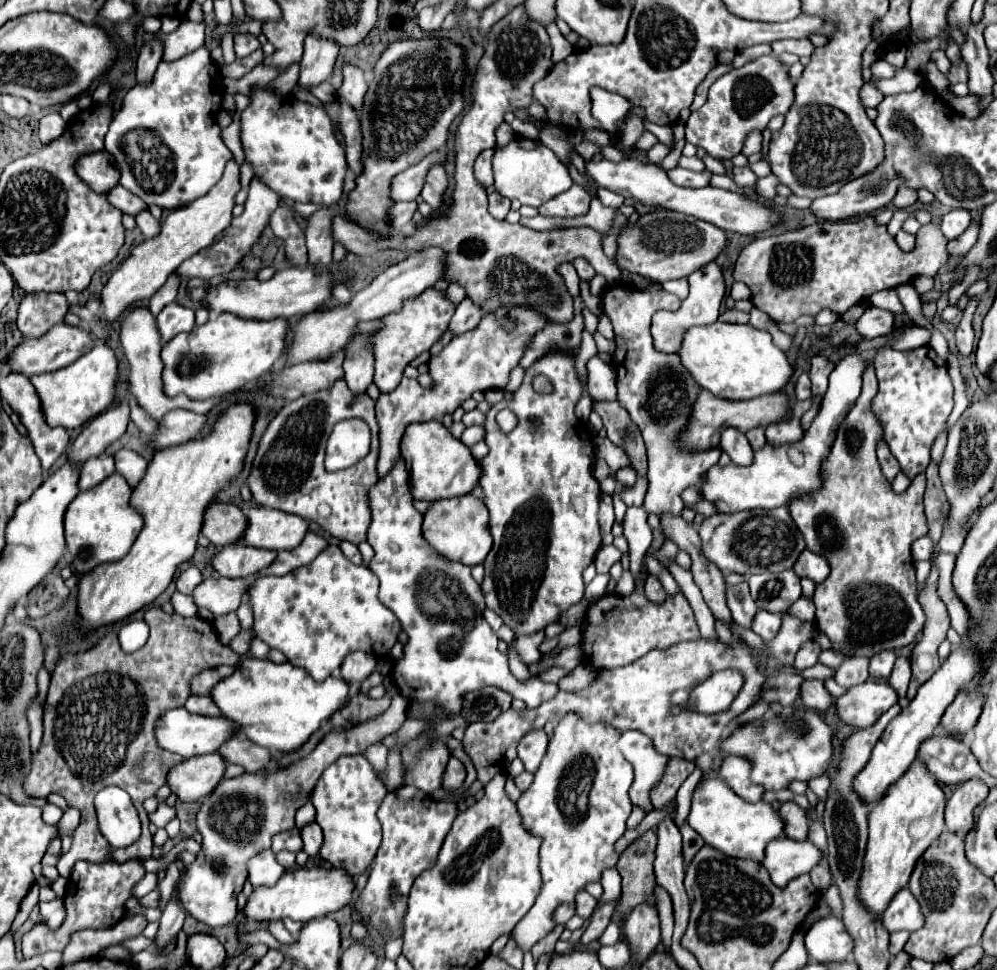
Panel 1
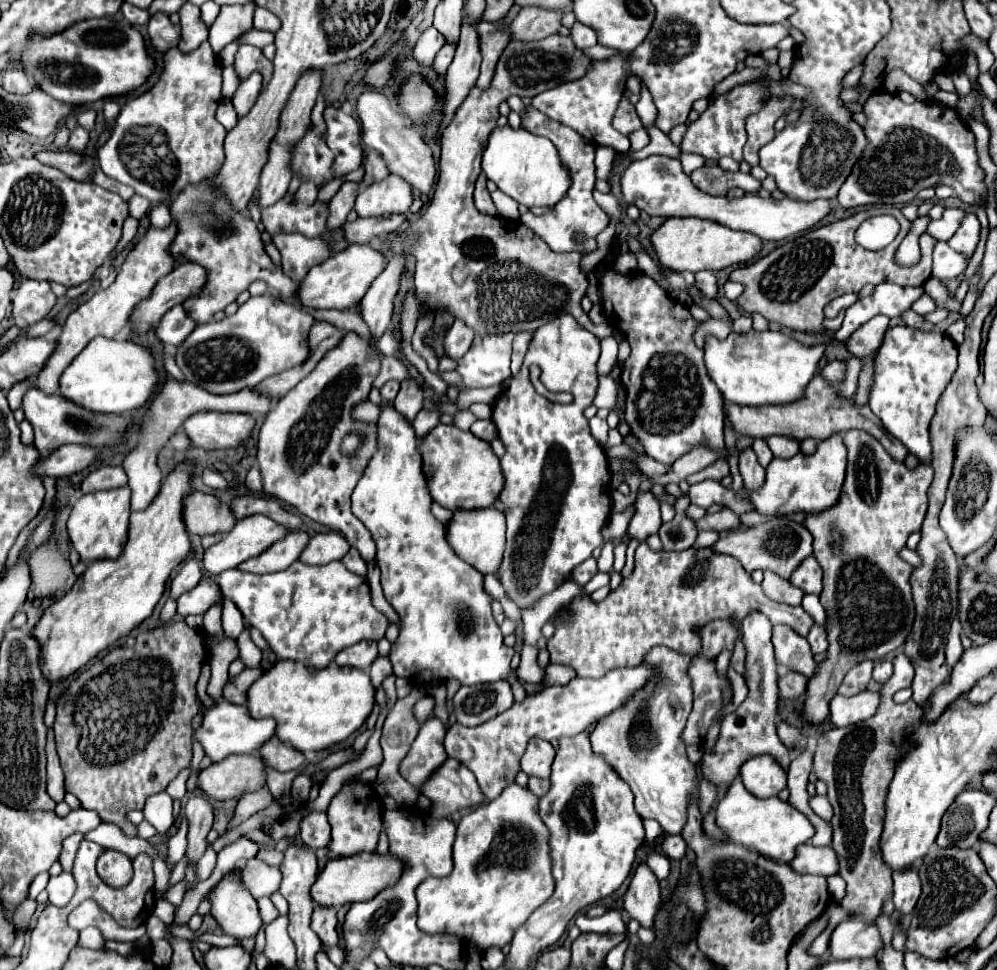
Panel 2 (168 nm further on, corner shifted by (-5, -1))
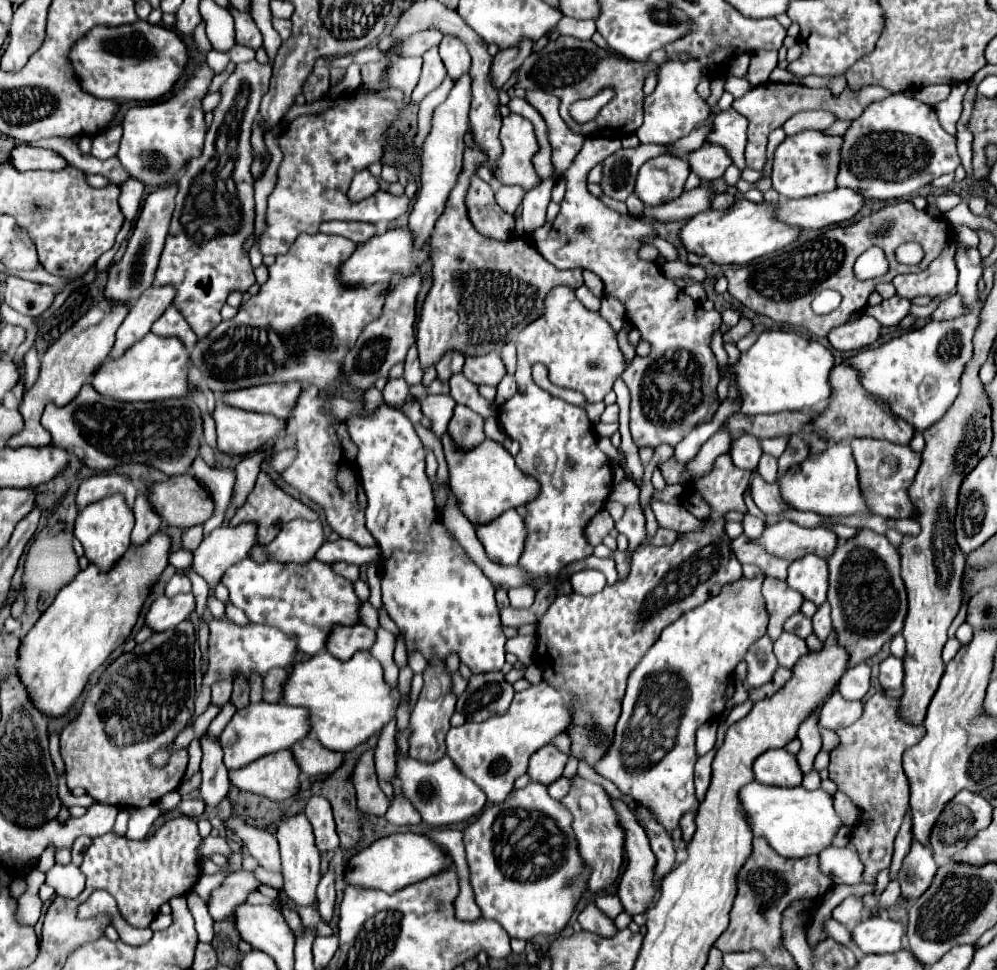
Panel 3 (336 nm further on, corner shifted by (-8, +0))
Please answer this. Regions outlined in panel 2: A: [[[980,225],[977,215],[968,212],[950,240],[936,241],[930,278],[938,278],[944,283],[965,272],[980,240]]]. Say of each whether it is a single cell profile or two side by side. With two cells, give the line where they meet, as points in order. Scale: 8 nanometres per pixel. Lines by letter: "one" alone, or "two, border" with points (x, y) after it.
A: two, border (947, 241), (955, 251), (958, 251), (967, 260)

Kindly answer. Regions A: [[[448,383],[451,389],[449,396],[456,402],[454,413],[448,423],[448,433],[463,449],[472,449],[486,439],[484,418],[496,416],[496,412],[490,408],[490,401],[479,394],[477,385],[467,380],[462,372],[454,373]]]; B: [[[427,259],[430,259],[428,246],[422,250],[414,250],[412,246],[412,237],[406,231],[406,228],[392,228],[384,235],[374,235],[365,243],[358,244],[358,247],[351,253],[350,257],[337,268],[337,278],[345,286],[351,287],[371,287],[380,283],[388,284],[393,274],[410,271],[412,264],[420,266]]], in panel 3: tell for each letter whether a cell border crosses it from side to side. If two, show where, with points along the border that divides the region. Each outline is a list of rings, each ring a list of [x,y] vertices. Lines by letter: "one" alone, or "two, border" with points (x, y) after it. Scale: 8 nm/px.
A: two, border (456, 404), (464, 404), (484, 417)
B: one

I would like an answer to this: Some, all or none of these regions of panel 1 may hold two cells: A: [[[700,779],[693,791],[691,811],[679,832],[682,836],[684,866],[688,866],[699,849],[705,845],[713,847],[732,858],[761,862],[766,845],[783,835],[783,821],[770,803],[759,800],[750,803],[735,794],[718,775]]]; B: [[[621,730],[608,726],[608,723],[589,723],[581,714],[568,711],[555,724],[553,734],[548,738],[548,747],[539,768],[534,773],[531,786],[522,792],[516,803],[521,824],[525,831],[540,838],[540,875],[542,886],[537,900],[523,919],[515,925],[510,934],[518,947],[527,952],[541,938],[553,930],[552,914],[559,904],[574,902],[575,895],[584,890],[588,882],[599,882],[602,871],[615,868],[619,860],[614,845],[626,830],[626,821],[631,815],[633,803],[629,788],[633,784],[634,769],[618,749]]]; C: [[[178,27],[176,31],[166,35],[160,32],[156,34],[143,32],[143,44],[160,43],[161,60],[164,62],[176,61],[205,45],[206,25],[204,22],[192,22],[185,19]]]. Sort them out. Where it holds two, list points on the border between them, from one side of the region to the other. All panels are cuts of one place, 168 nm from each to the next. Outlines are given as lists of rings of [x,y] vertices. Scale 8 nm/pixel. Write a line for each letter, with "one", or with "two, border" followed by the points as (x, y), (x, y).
A: two, border (685, 822), (700, 836), (705, 844)
B: one
C: one

